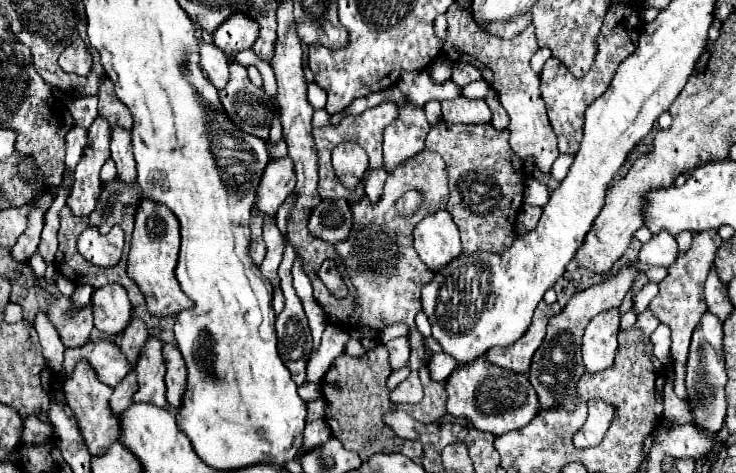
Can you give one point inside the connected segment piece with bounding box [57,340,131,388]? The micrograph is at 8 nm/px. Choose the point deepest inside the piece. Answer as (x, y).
(105, 358)

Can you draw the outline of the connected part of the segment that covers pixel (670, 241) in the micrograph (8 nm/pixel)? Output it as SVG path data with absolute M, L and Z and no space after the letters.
M659 232L647 244L641 246L639 262L669 268L677 260L677 252L679 250L677 250L675 236L669 236L669 232Z

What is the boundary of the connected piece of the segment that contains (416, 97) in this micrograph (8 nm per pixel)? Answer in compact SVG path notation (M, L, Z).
M425 70L421 72L403 72L397 88L415 104L415 106L423 106L429 100L453 100L461 94L461 88L453 82L435 82Z

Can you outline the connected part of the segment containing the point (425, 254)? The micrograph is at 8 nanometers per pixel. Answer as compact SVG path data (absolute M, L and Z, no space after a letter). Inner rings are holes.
M439 210L423 218L415 226L415 250L425 266L433 272L441 270L449 260L455 260L463 248L459 240L459 228L453 224L453 216L447 210Z

